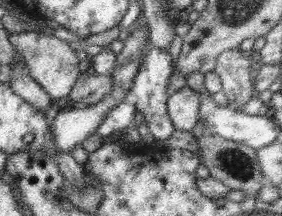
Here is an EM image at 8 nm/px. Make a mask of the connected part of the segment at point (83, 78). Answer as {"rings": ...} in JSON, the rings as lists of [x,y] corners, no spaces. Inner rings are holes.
{"rings":[[[82,63],[79,69],[79,77],[66,98],[72,100],[70,106],[82,109],[101,101],[111,91],[113,78],[110,73],[104,75],[91,73],[87,63]]]}

